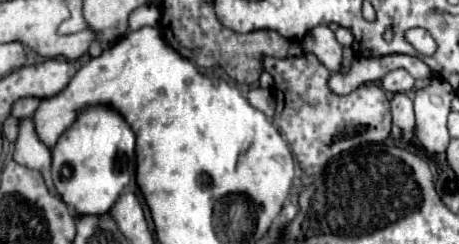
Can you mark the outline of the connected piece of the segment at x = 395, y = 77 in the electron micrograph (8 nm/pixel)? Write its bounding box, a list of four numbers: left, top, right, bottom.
[381,69,415,93]

